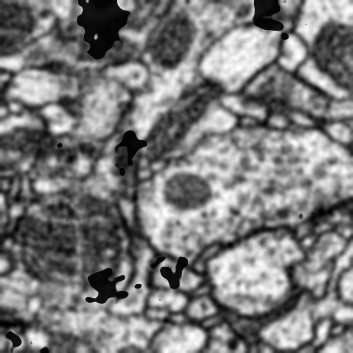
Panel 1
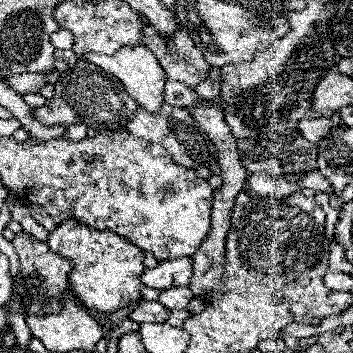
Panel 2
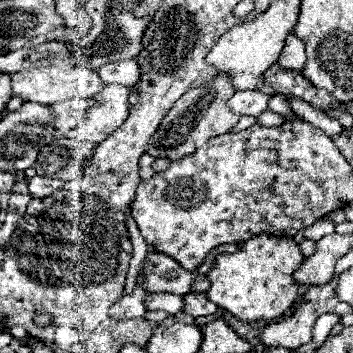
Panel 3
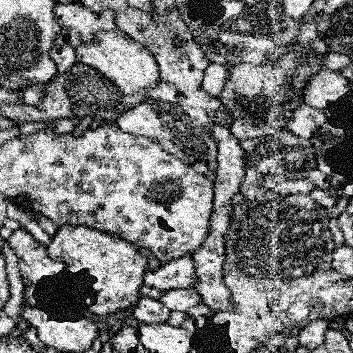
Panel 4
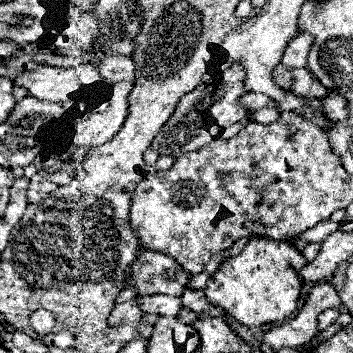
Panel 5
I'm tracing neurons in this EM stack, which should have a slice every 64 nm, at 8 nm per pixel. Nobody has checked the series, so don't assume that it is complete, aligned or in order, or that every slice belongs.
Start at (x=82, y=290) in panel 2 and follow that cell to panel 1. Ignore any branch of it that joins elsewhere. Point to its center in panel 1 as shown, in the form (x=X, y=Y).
(x=253, y=279)

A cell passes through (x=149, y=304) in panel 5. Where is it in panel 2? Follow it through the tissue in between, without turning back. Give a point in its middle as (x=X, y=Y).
(x=173, y=299)

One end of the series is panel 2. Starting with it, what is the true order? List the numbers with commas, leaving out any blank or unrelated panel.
2, 4, 1, 3, 5

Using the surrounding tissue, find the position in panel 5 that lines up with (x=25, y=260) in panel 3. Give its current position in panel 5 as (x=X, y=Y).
(x=25, y=260)

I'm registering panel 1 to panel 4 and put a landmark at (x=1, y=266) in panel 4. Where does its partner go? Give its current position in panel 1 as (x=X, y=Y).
(x=351, y=266)

